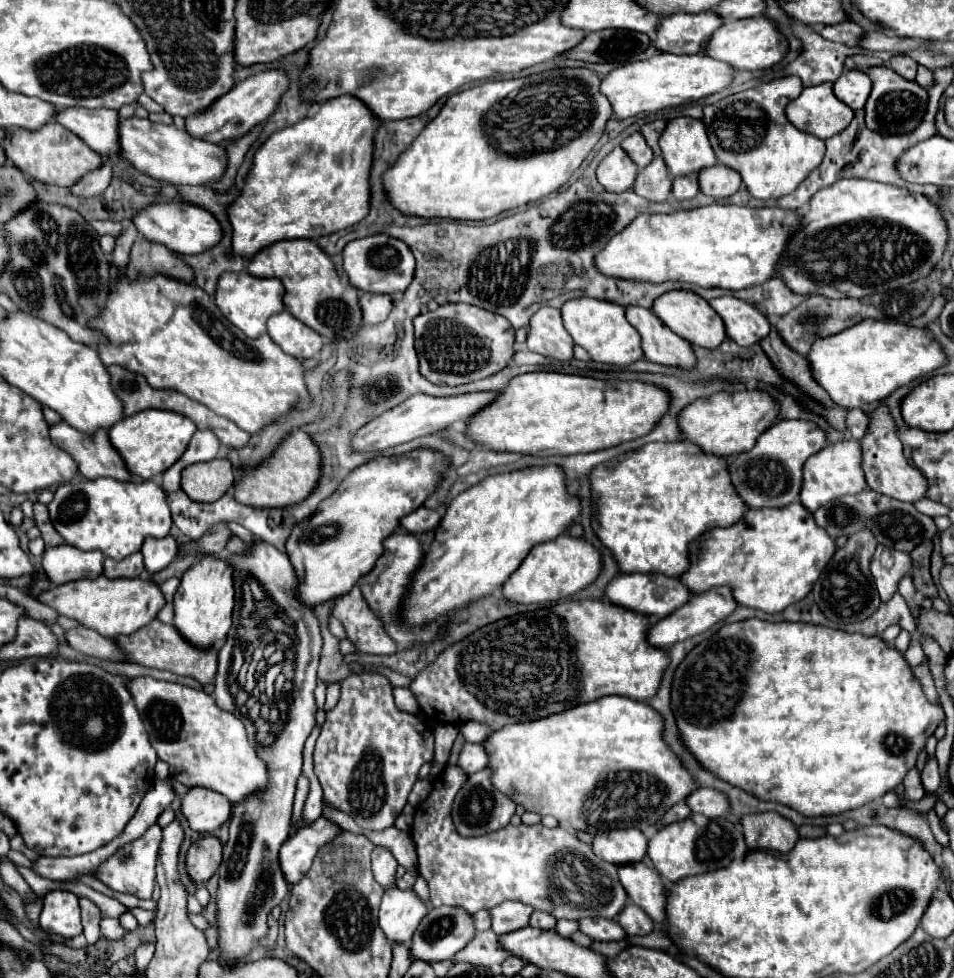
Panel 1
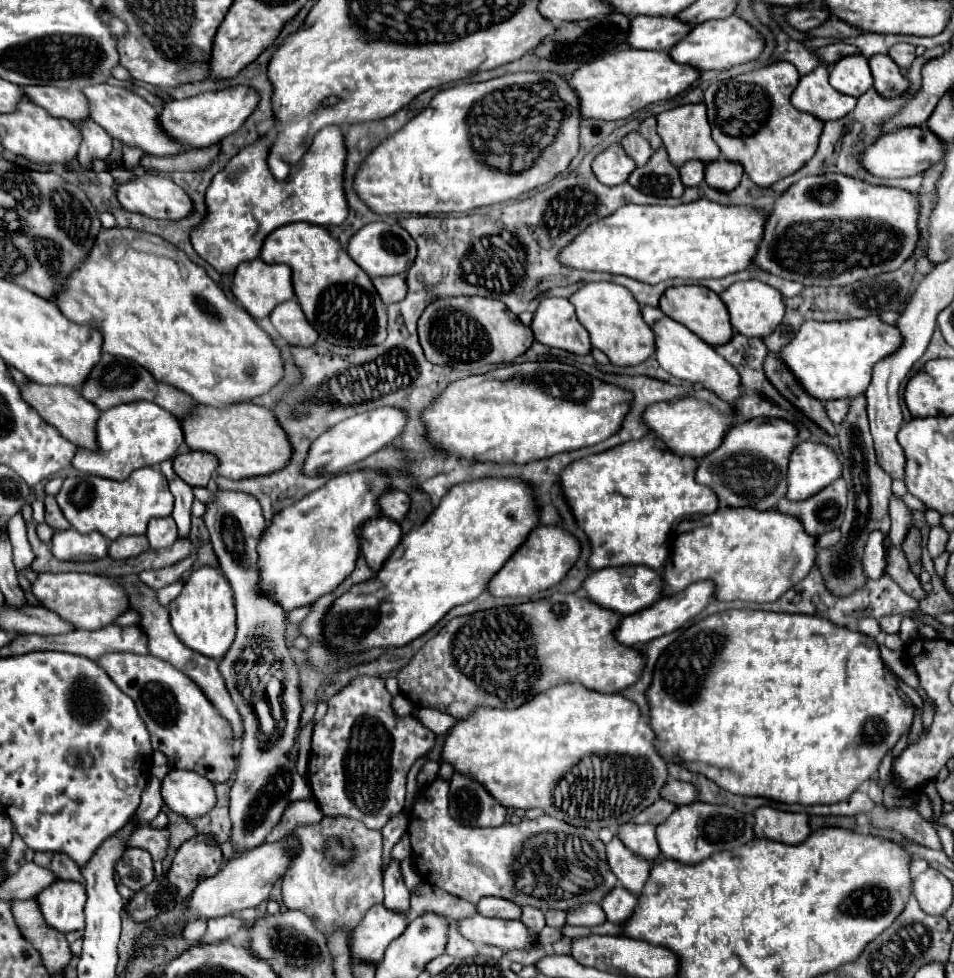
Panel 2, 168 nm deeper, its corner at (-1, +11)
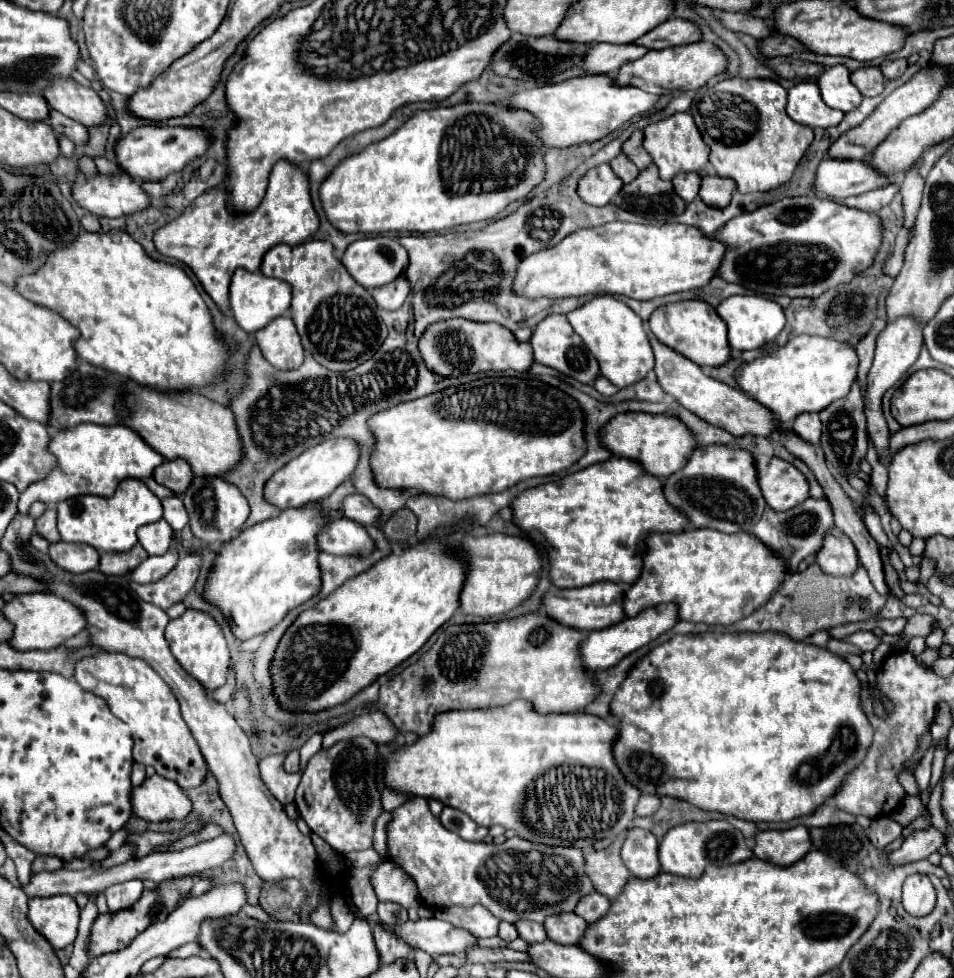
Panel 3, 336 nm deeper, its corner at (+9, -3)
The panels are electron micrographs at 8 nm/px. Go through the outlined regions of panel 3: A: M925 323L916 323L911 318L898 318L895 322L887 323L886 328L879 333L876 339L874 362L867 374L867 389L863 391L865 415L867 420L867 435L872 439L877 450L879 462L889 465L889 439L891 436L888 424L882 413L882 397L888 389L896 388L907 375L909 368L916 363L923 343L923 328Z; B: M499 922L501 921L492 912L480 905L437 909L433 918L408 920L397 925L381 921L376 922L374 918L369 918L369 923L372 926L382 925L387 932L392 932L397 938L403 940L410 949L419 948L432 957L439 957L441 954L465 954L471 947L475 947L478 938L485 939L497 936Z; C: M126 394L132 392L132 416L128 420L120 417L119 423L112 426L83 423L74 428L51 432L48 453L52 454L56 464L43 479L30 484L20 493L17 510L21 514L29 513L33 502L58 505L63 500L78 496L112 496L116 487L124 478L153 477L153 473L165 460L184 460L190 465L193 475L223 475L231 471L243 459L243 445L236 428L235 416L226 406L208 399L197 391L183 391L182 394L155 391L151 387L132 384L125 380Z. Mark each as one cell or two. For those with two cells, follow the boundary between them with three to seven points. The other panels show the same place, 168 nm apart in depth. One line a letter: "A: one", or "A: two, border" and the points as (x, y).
A: one
B: two, border (434, 917), (447, 920), (456, 927), (465, 928), (476, 939)
C: two, border (119, 423), (133, 429), (150, 447), (155, 449), (164, 458)

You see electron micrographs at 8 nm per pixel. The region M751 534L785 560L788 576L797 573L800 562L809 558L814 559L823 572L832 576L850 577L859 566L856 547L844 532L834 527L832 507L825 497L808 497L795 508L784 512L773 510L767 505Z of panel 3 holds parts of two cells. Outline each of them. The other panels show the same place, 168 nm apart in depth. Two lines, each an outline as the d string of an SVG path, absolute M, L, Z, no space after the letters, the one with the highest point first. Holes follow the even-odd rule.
M808 497L795 508L789 508L784 512L773 510L767 505L760 521L753 526L751 534L757 536L762 544L785 560L789 576L797 573L798 565L802 560L814 559L816 552L822 547L824 535L827 535L832 527L834 527L834 519L828 500L825 497L820 499Z
M836 527L824 535L822 547L814 561L823 572L832 576L850 577L859 566L858 553L852 540Z

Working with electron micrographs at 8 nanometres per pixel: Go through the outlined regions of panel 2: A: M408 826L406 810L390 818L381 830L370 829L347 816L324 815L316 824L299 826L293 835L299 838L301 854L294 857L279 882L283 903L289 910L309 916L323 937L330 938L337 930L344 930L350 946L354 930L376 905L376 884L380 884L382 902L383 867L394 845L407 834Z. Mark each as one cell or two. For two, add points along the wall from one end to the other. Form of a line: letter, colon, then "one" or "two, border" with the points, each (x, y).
A: two, border (381, 830), (382, 848), (383, 866)

